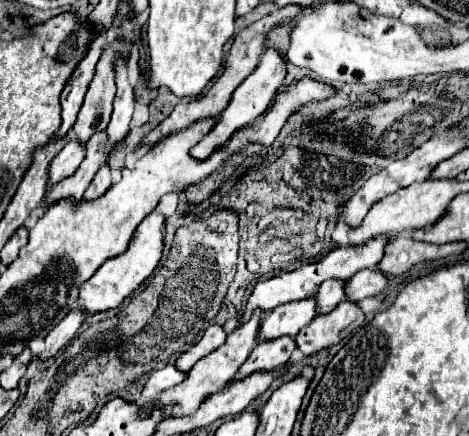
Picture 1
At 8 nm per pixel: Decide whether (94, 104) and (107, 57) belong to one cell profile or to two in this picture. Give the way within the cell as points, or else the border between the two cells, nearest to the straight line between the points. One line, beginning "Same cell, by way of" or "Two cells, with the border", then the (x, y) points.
Same cell, by way of (98, 81)

